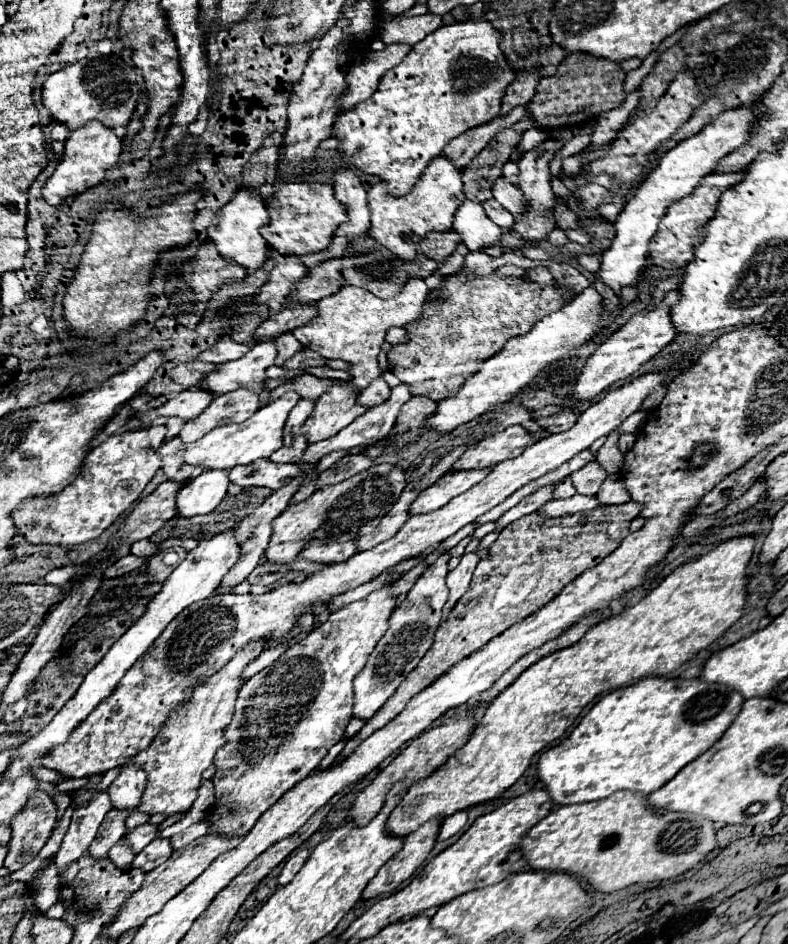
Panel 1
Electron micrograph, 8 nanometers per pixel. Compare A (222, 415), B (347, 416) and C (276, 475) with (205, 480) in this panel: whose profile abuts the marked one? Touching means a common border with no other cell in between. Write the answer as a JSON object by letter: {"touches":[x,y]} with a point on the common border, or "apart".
{"A":"apart","B":"apart","C":{"touches":[229,476]}}

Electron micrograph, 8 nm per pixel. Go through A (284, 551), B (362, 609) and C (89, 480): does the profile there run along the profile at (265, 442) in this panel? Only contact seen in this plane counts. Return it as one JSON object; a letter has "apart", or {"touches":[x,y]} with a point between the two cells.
{"A":"apart","B":"apart","C":{"touches":[159,450]}}

